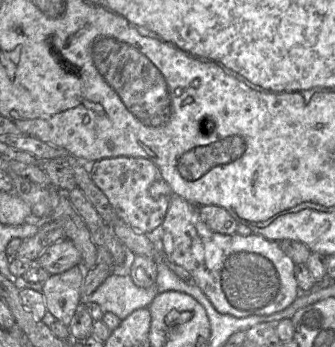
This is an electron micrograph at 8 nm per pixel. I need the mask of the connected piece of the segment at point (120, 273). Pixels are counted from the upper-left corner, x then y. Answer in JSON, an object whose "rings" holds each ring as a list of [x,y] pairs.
{"rings":[[[114,267],[114,272],[82,302],[97,303],[104,313],[114,313],[123,320],[137,309],[149,309],[157,295],[156,283],[148,288],[137,287],[128,274],[128,269]]]}

